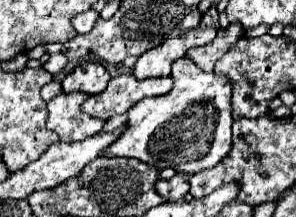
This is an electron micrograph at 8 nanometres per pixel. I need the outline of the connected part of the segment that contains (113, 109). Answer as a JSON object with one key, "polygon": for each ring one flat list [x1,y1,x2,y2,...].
{"polygon":[[120,75,120,77,110,79,108,87,100,95,88,97,82,105,82,111,88,113,90,117,106,121,114,115,126,113,140,99,150,97,150,95,164,95,170,89,172,89,170,77,138,81,132,75]]}

